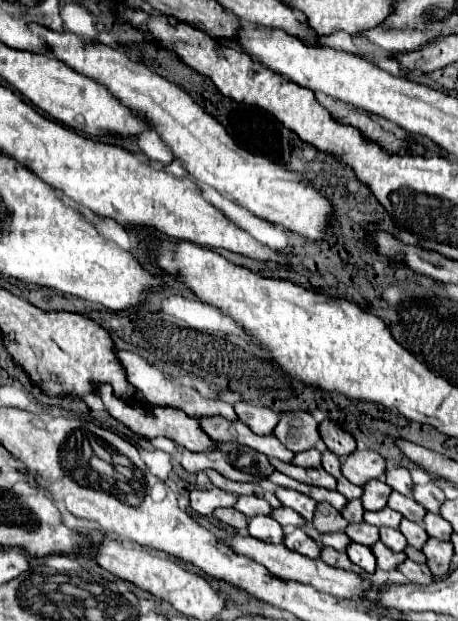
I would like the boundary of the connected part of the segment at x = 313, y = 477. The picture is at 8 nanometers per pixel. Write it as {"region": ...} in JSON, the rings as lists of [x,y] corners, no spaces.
{"region":[[[271,459],[271,465],[291,477],[291,479],[297,479],[301,483],[307,483],[307,485],[317,485],[317,487],[325,487],[325,489],[337,489],[337,479],[333,479],[329,473],[325,473],[325,469],[305,469],[305,467],[297,467],[293,463],[283,463],[279,459]]]}

